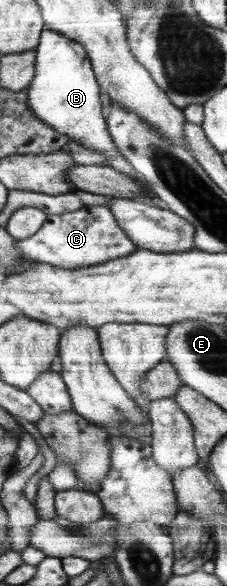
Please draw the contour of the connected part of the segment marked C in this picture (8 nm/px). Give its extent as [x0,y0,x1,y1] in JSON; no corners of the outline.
[16,206,137,267]

